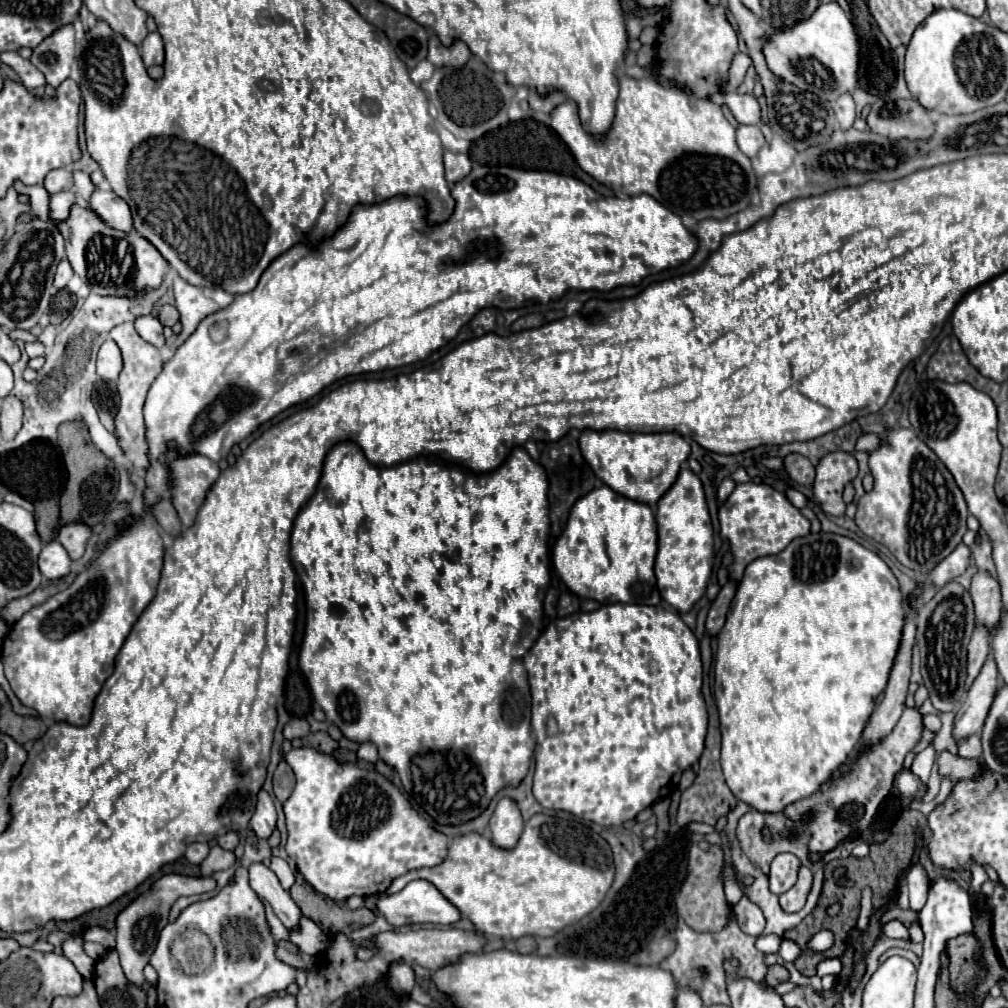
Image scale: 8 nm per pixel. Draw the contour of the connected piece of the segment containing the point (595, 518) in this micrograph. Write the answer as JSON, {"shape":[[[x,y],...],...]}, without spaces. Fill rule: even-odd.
{"shape":[[[602,485],[574,503],[568,515],[568,525],[552,551],[552,563],[566,587],[584,599],[594,599],[598,603],[640,603],[640,605],[658,605],[660,593],[656,589],[654,577],[654,557],[658,549],[656,519],[650,505],[632,501],[608,485]]]}

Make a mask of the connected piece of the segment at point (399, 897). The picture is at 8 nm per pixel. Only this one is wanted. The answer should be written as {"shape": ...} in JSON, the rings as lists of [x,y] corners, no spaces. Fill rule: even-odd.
{"shape":[[[416,879],[410,881],[402,891],[392,893],[392,895],[380,895],[376,901],[378,911],[386,917],[386,921],[392,927],[402,927],[402,925],[422,925],[422,923],[442,923],[442,925],[450,925],[454,921],[460,919],[460,911],[430,883],[424,879]]]}

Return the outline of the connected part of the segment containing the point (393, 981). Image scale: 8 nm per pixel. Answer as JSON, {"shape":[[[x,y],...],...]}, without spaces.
{"shape":[[[394,965],[390,967],[390,987],[398,993],[410,993],[412,987],[416,983],[414,971],[410,969],[410,965]]]}

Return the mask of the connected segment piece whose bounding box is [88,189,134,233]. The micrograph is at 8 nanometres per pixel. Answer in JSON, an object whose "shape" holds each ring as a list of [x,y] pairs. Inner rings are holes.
{"shape":[[[96,189],[88,201],[88,207],[92,211],[96,211],[106,225],[118,229],[118,231],[132,231],[132,215],[130,215],[130,207],[128,203],[114,195],[112,191],[104,191],[104,189]]]}

